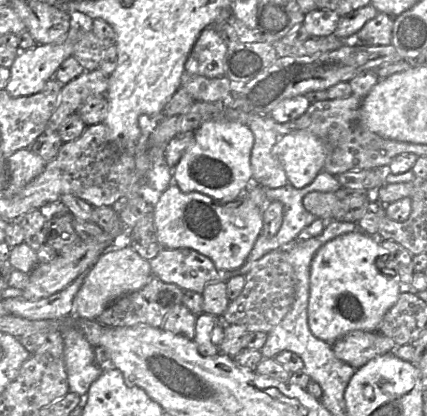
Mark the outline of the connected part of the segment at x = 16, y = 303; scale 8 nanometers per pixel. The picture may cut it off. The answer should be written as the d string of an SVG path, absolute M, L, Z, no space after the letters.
M81 274L72 283L63 290L39 300L29 301L22 297L7 297L2 298L1 302L4 308L10 315L29 319L29 320L44 320L44 319L63 319L70 316L72 313L73 301L81 288L87 274Z

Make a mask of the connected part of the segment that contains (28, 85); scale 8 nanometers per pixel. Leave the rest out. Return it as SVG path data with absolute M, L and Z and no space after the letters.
M73 25L58 42L37 44L35 47L20 51L10 69L10 78L4 90L12 97L31 96L39 93L52 79L61 63L72 56L74 44L78 40L85 25Z

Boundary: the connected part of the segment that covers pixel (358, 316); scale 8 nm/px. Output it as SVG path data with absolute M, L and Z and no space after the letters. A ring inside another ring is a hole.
M354 231L340 235L319 248L310 265L308 326L312 334L329 344L353 331L377 332L401 289L396 271L387 266L389 252L371 235ZM382 256L381 271L376 260Z

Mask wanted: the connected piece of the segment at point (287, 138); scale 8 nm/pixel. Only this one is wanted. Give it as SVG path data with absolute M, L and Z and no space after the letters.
M295 131L280 135L272 151L284 168L288 184L300 189L323 170L328 145L310 132Z

